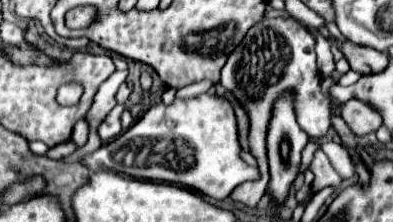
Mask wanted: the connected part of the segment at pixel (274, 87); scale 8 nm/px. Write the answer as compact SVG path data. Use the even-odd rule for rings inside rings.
M268 18L254 24L240 46L228 56L226 66L222 68L220 84L230 90L246 108L250 116L250 148L254 158L258 160L260 178L252 184L240 184L230 196L246 206L256 206L258 200L266 194L270 180L269 166L266 162L266 126L270 120L272 100L280 96L284 90L296 92L296 118L300 120L300 128L312 136L312 140L320 140L330 130L330 100L322 94L320 72L316 68L316 38L310 30L294 20L294 18Z

